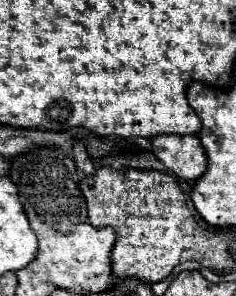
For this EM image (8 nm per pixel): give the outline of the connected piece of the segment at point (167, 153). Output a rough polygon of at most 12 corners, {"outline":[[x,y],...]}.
{"outline":[[196,135],[152,139],[154,155],[180,179],[196,181],[208,159]]}

